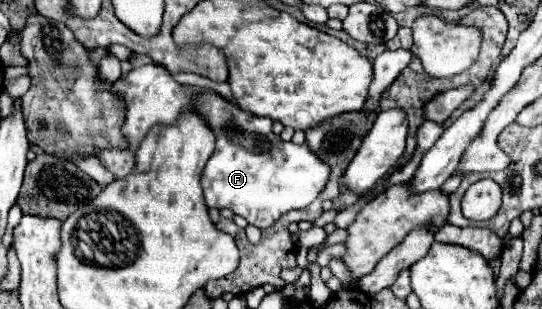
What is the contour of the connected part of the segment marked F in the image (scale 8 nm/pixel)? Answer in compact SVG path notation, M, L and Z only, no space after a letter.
M149 64L133 68L113 82L113 92L125 104L123 136L127 140L127 148L103 150L97 152L97 158L115 178L131 174L139 144L153 126L175 124L179 114L189 110L201 116L215 134L215 152L207 160L201 176L201 186L209 208L231 208L249 224L269 228L285 212L309 206L329 180L329 166L323 164L309 148L283 142L271 130L271 120L251 116L251 112L243 112L235 102L211 90L179 84L163 66Z

